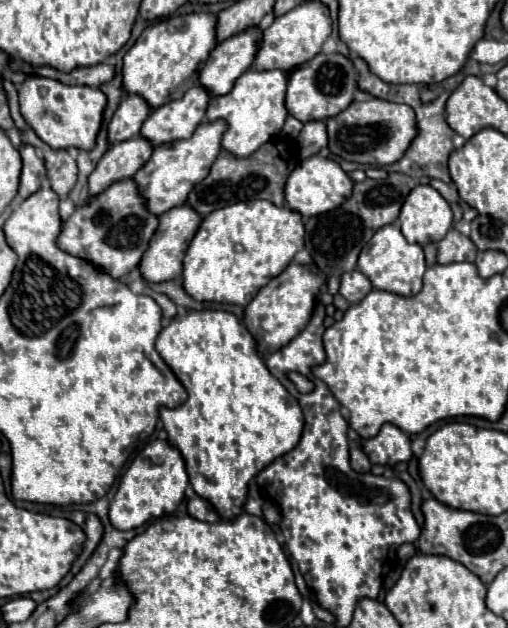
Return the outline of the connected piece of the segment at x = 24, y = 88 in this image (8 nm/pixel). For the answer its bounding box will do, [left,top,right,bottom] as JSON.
[18,77,106,151]

